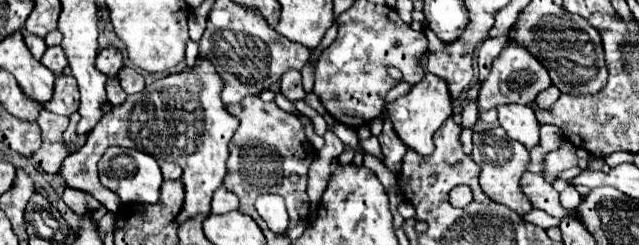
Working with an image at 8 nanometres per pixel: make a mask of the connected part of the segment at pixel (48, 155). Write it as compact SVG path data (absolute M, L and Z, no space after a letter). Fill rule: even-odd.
M41 110L37 124L41 126L43 144L33 154L33 160L41 170L45 170L49 174L57 174L59 168L61 168L61 162L65 160L65 156L69 156L69 152L63 144L63 132L69 124L69 118L51 114L47 110Z

